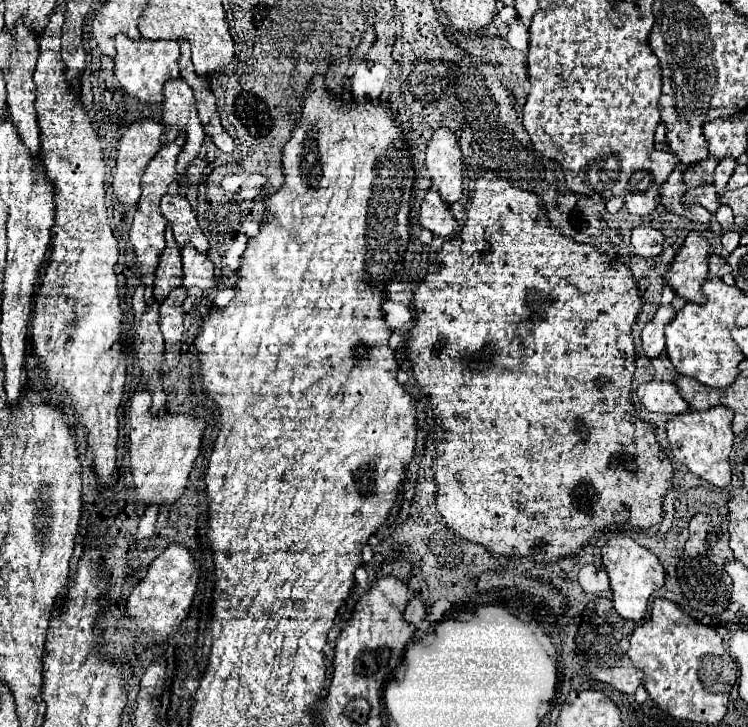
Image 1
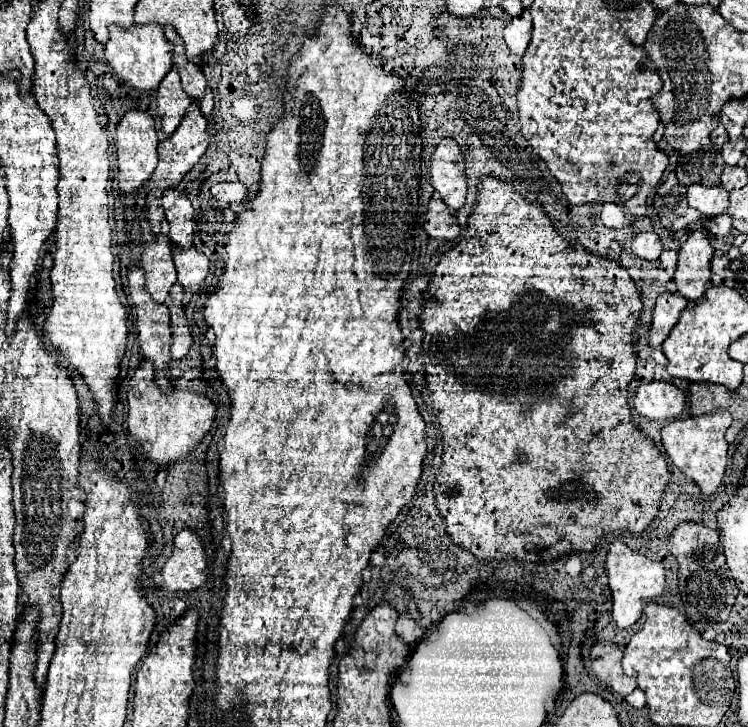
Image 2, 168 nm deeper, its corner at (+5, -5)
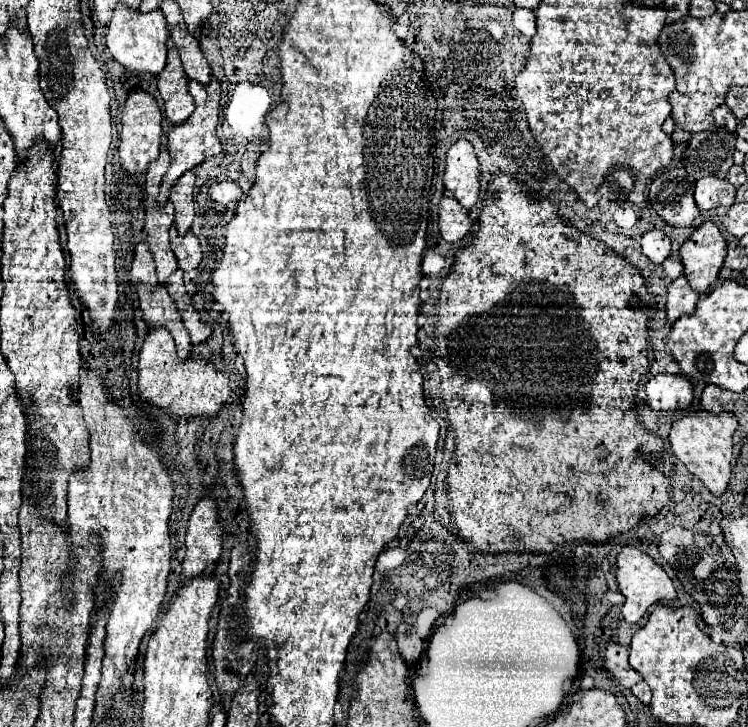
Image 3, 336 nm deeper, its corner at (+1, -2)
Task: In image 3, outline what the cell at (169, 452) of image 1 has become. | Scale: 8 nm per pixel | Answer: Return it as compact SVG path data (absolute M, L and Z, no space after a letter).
M155 327L149 331L139 353L137 370L139 395L179 419L191 419L197 415L213 417L231 395L229 375L217 371L207 359L179 359L173 337L165 327Z

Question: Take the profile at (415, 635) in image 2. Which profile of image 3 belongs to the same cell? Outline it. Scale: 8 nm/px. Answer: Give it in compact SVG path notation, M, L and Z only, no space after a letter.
M401 623L395 631L395 641L397 641L397 647L399 647L399 653L401 657L405 659L407 665L415 665L419 659L421 659L421 653L425 649L425 643L423 639L415 633L413 625L407 625L407 623Z

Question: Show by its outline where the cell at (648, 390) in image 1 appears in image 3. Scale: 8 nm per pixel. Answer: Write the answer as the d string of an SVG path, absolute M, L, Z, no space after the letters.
M655 375L647 383L647 403L657 411L687 409L693 401L693 385L683 375Z

